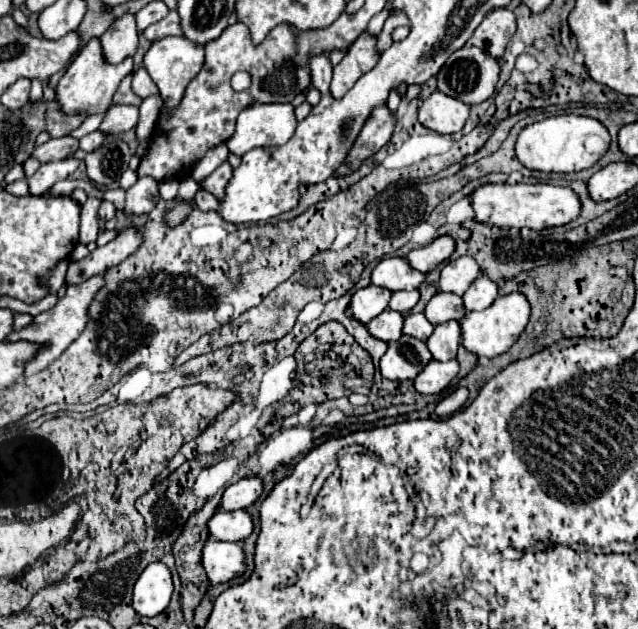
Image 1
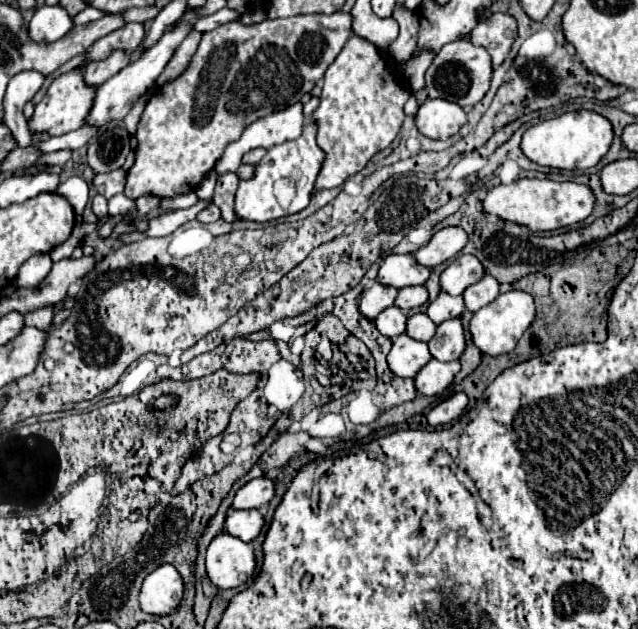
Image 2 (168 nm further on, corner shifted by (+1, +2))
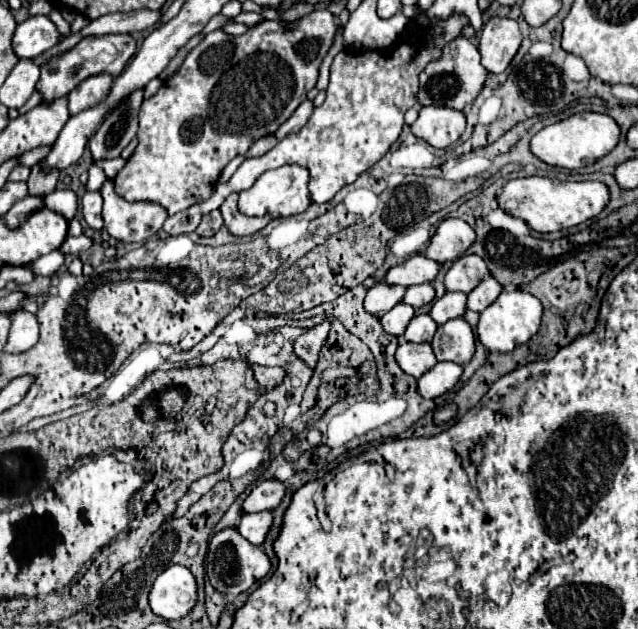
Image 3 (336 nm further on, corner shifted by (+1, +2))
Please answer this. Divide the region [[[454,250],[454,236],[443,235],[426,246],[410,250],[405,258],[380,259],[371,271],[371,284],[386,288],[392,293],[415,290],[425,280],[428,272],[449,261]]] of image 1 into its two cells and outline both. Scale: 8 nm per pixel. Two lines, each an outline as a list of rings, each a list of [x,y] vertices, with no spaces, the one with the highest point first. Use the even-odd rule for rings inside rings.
[[[452,235],[437,237],[426,246],[410,250],[405,256],[406,262],[414,270],[426,275],[435,268],[444,265],[455,250],[455,239]]]
[[[402,257],[380,259],[371,273],[371,284],[386,288],[392,293],[402,290],[415,290],[426,278],[426,275],[410,267],[406,259]]]

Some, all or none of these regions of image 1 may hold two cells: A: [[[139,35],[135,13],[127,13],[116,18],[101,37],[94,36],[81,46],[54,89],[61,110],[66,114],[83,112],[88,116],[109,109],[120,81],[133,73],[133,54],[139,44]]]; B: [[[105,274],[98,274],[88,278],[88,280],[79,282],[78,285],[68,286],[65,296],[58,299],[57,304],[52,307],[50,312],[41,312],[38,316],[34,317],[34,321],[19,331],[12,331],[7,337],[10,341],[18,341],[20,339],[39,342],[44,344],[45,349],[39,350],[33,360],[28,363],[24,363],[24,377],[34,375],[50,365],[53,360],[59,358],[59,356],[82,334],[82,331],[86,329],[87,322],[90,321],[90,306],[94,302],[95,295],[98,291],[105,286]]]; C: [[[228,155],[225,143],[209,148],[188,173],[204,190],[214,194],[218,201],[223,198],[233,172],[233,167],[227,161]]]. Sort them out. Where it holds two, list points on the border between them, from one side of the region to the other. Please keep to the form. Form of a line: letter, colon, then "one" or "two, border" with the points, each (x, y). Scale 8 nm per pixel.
A: two, border (100, 37), (99, 42), (102, 55), (108, 61), (115, 63), (126, 56), (132, 56)
B: one
C: two, border (226, 161), (224, 160), (198, 182)

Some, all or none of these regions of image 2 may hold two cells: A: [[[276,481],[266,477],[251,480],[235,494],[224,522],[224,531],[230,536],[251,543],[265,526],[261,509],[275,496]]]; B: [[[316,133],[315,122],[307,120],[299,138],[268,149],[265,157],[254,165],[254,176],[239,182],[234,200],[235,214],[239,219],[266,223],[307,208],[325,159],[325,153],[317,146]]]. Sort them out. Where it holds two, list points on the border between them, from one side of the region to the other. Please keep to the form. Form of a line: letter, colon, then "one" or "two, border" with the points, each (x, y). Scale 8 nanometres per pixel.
A: two, border (231, 507), (246, 509), (260, 509)
B: one

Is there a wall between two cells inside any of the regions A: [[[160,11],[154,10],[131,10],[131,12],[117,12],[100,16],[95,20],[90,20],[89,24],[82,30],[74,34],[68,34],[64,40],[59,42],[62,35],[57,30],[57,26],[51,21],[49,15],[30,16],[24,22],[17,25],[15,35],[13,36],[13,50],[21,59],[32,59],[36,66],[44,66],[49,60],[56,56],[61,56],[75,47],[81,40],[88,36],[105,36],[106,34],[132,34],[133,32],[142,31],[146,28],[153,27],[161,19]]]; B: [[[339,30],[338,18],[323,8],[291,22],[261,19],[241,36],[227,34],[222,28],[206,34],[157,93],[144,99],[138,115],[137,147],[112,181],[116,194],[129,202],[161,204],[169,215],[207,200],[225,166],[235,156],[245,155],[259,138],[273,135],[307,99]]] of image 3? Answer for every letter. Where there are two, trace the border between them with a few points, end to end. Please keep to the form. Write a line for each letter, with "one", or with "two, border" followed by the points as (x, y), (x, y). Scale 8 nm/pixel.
A: two, border (58, 43), (44, 50), (31, 58)
B: one

